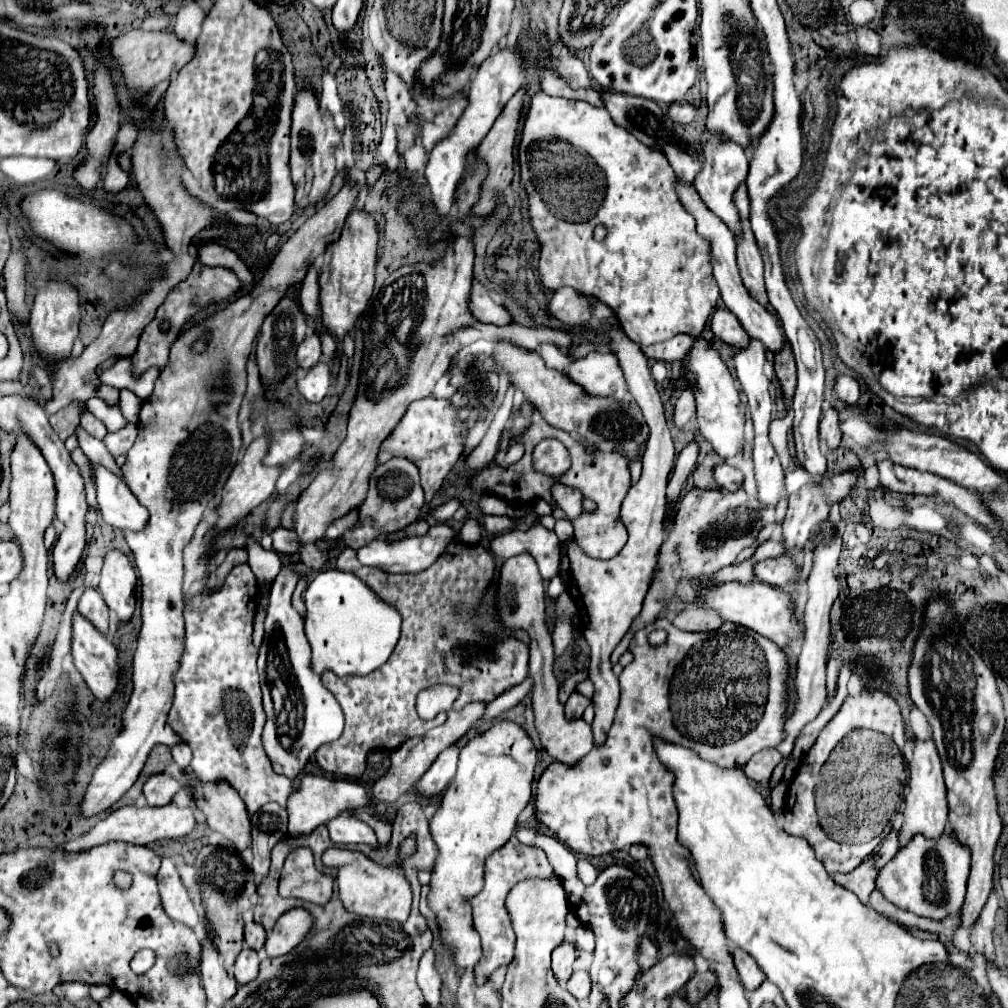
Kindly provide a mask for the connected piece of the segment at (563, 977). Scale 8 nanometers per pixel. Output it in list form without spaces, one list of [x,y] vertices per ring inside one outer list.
[[[564,941],[562,945],[558,945],[554,951],[552,951],[552,971],[556,973],[560,985],[564,985],[570,975],[572,975],[572,963],[574,963],[576,955],[574,955],[574,947]]]

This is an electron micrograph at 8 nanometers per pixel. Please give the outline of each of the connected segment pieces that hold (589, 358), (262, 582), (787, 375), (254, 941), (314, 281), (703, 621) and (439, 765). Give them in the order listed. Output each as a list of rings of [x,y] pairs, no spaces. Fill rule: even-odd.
[[[592,351],[584,359],[572,361],[566,367],[566,375],[582,385],[590,395],[612,397],[620,401],[628,393],[622,367],[614,353]]]
[[[248,535],[246,549],[248,549],[248,565],[252,567],[252,571],[256,575],[256,581],[260,585],[262,593],[266,595],[270,585],[272,585],[272,581],[276,579],[276,575],[280,571],[280,565],[282,565],[280,555],[276,551],[272,551],[272,549],[270,551],[262,549],[258,539],[252,537],[252,535]]]
[[[786,341],[784,349],[774,357],[774,371],[776,371],[776,377],[780,379],[784,399],[788,405],[792,399],[794,387],[796,387],[796,365],[794,365],[794,357],[792,357],[792,349],[790,349],[788,341]]]
[[[246,923],[246,929],[244,929],[244,941],[250,949],[254,951],[260,951],[264,947],[264,941],[266,941],[266,931],[260,923]]]
[[[312,263],[308,267],[308,273],[302,281],[302,289],[300,289],[300,307],[302,307],[302,313],[316,319],[316,321],[322,321],[322,309],[320,309],[320,287],[318,287],[318,269],[316,265]]]
[[[688,607],[674,617],[672,625],[682,631],[714,631],[718,625],[722,625],[722,619],[710,609]]]
[[[456,745],[444,749],[436,763],[422,775],[418,787],[414,789],[418,795],[436,795],[448,787],[452,777],[456,775],[456,763],[458,763],[458,753],[460,749]]]

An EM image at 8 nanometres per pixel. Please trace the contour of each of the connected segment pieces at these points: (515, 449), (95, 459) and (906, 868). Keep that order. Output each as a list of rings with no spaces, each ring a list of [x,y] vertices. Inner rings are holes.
[[[517,442],[512,445],[506,454],[499,452],[495,455],[494,461],[503,467],[508,467],[511,464],[519,461],[524,454],[524,445],[521,442]]]
[[[78,425],[78,427],[76,427],[74,435],[76,435],[76,439],[78,439],[80,449],[88,455],[88,459],[90,459],[92,463],[100,463],[100,465],[104,465],[106,469],[112,469],[112,471],[116,471],[116,475],[120,475],[120,477],[122,477],[122,473],[120,473],[118,465],[114,463],[112,455],[106,451],[106,447],[104,447],[104,443],[102,443],[100,439],[94,439],[92,435],[88,435],[88,433],[84,431],[84,427],[82,427],[82,425]]]
[[[946,827],[938,839],[928,839],[918,833],[908,845],[898,849],[898,853],[878,871],[876,889],[898,909],[940,921],[950,915],[960,915],[968,873],[970,849],[952,835],[950,827]]]

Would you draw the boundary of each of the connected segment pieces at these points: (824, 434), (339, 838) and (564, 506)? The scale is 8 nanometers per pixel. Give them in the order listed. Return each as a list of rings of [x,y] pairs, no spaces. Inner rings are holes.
[[[828,407],[822,411],[822,419],[820,419],[820,437],[826,441],[828,447],[838,447],[840,445],[840,419],[838,419],[838,411],[834,407]]]
[[[342,811],[340,815],[336,815],[326,823],[326,827],[334,843],[368,843],[372,847],[376,847],[378,843],[374,831],[350,811]]]
[[[554,483],[552,485],[552,499],[558,505],[558,509],[564,511],[568,521],[574,521],[576,517],[580,517],[582,513],[582,493],[574,487],[562,485],[562,483]]]

